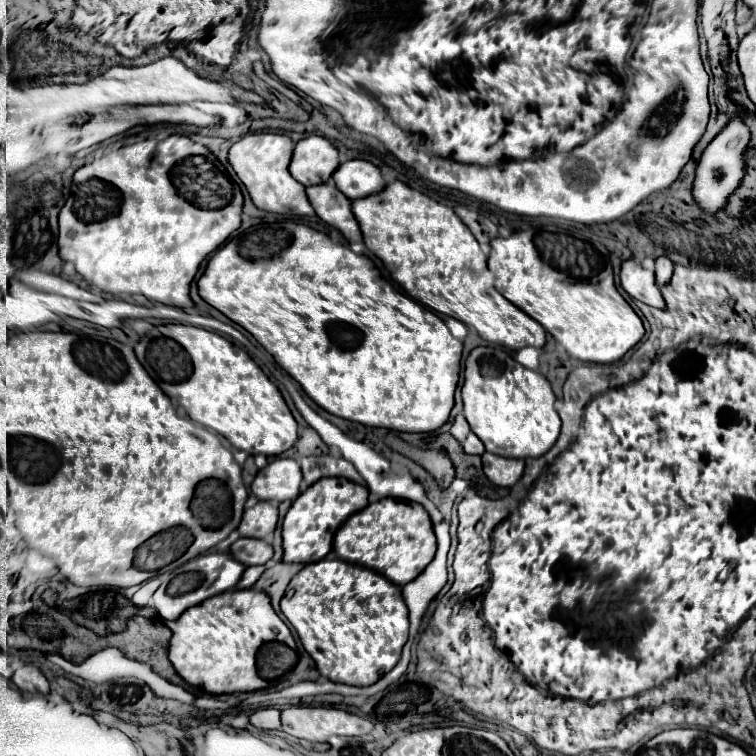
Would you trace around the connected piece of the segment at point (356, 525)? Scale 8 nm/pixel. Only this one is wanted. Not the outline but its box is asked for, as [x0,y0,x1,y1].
[332,498,436,586]

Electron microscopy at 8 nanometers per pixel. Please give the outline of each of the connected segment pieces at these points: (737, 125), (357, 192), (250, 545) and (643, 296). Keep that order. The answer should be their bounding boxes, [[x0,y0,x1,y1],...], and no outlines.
[[692,116,750,214],[332,160,384,200],[232,538,274,566],[620,258,664,308]]

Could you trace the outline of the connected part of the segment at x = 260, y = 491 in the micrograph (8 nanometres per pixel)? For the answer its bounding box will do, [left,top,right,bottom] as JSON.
[250,458,302,502]

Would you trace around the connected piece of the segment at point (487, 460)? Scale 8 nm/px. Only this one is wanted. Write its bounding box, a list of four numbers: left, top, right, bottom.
[482,452,524,486]

